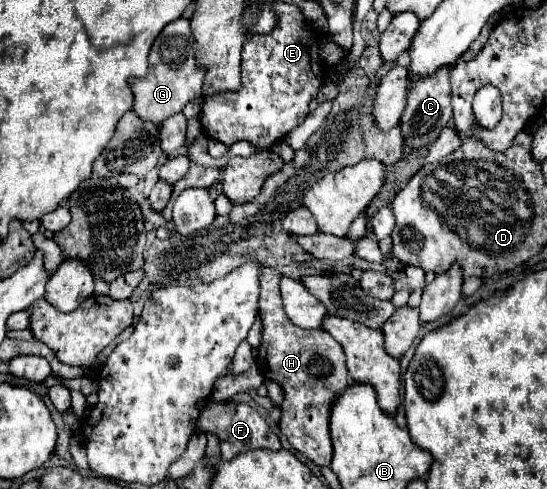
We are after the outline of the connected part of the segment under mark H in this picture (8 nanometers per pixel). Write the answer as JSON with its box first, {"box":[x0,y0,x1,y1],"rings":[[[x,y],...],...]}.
{"box":[257,267,349,467],"rings":[[[265,267],[259,273],[259,315],[263,321],[263,339],[257,351],[257,367],[265,379],[281,385],[285,399],[281,403],[279,427],[287,435],[289,443],[309,457],[315,465],[323,467],[331,463],[333,445],[329,433],[331,405],[349,387],[345,353],[343,347],[325,329],[299,329],[291,323],[283,309],[279,281],[281,273],[277,269]]]}

